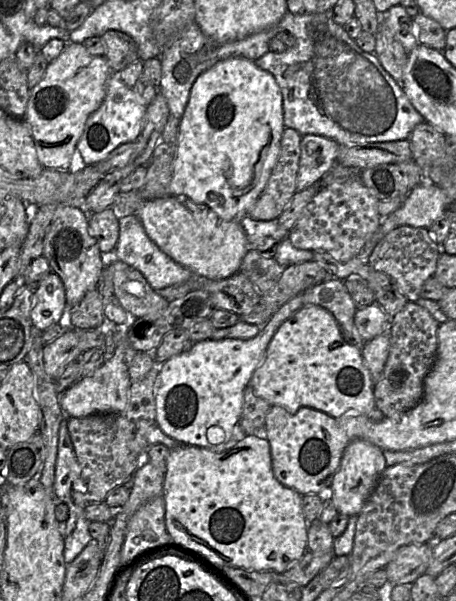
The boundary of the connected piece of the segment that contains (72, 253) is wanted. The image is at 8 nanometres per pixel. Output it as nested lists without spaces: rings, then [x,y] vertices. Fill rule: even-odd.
[[[58,206],[44,239],[43,257],[48,260],[53,272],[61,278],[66,291],[66,303],[70,309],[75,307],[86,293],[97,288],[104,269],[103,253],[91,236],[88,216],[80,207]]]

